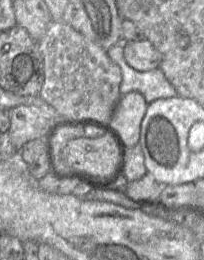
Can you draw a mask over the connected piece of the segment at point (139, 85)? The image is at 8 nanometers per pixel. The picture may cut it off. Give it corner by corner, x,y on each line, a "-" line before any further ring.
122,38
107,50
109,57
120,67
122,72
121,95
138,91
145,97
148,104
161,98
179,96
161,68
138,71
127,63
124,56
124,47
127,42
129,41

